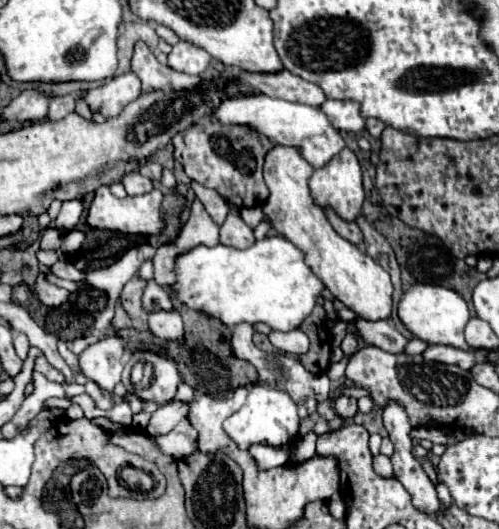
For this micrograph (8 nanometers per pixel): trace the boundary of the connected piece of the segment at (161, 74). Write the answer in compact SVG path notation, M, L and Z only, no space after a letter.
M137 42L137 46L135 46L131 70L139 76L143 92L191 90L191 88L199 88L199 84L203 82L203 76L189 76L189 74L177 72L165 64L159 64L157 58L153 56L153 52L143 42Z

